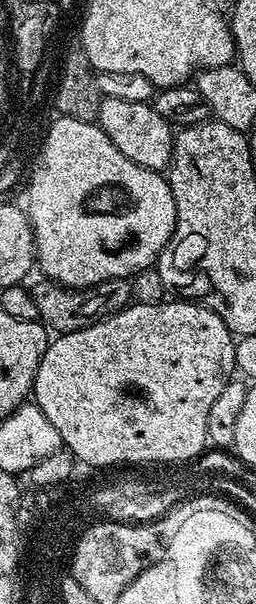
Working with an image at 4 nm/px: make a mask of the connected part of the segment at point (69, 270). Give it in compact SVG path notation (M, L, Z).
M60 116L49 128L46 128L46 135L49 137L45 153L46 166L40 170L39 175L30 176L32 185L28 188L28 204L26 203L28 220L32 224L32 237L36 239L36 264L48 275L45 277L49 281L63 284L65 288L89 288L107 280L128 280L136 273L153 267L159 261L161 250L168 245L172 231L176 229L174 194L170 190L167 179L157 169L143 168L130 162L130 158L126 158L126 154L122 154L122 150L118 150L112 145L110 138L106 138L99 123L82 122L69 116Z

